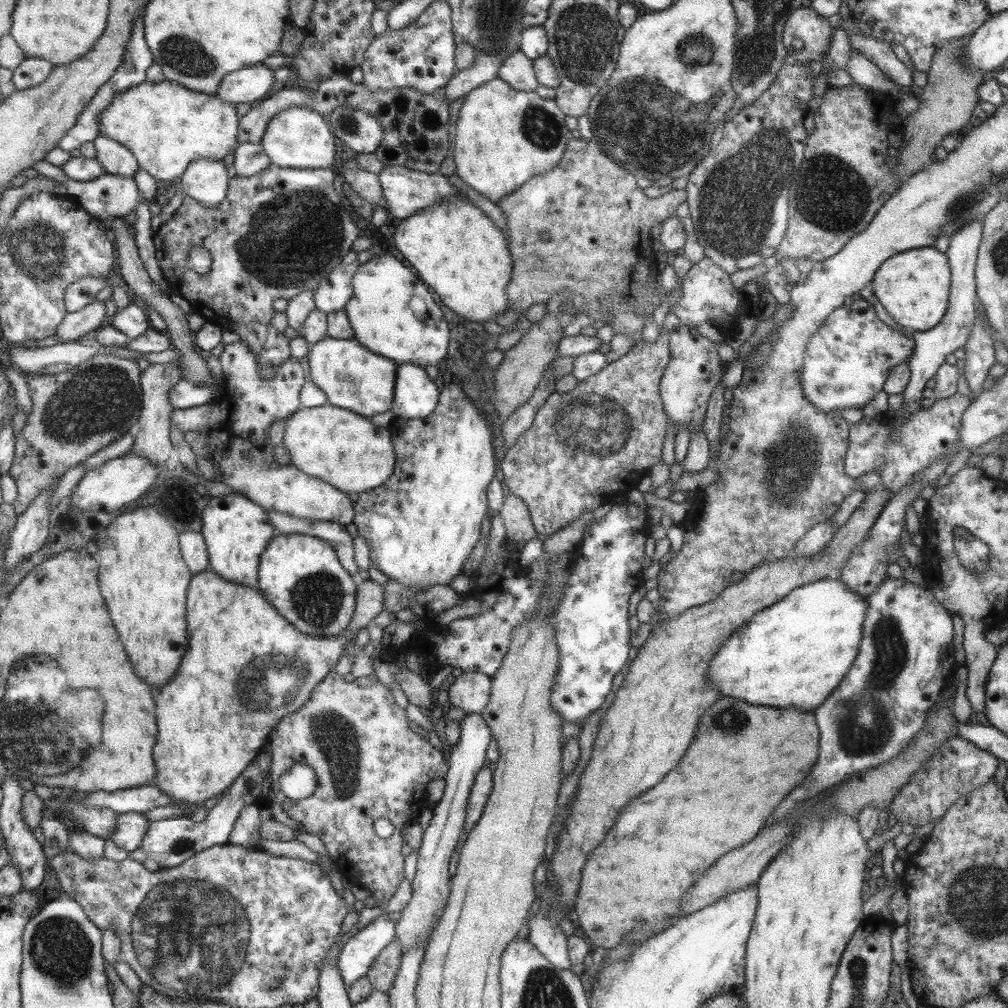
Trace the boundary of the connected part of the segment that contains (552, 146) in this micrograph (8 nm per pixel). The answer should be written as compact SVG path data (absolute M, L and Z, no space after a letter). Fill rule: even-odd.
M493 78L469 91L458 111L452 141L455 174L494 204L511 195L527 178L557 166L569 140L563 112L553 99L539 98L531 92L510 88Z

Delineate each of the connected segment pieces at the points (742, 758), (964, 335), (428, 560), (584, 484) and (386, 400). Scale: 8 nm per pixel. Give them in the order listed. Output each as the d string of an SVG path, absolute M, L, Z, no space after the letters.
M733 698L717 699L717 704L713 704L713 708L701 718L701 724L697 724L697 736L679 764L665 774L665 780L659 780L653 788L641 792L641 796L635 796L625 808L621 808L617 824L609 828L609 836L591 850L585 868L581 870L581 888L573 902L583 936L591 936L592 944L608 950L615 948L621 940L621 943L641 940L667 928L665 924L672 924L671 916L679 918L675 914L675 902L685 896L685 890L693 886L693 880L719 856L753 839L765 816L817 763L819 736L815 724L813 712L794 706L761 708Z
M973 219L957 229L948 239L948 247L944 252L951 269L951 286L948 294L948 308L943 318L935 327L926 331L911 332L912 354L907 360L910 377L905 388L902 390L906 409L892 412L891 417L896 423L905 415L915 412L919 406L919 399L922 398L921 391L925 388L925 382L933 378L936 370L944 363L947 354L951 354L957 348L963 348L966 340L974 327L975 308L978 300L974 281L974 266L976 265L976 254L982 237L982 219Z
M459 385L444 386L441 389L440 402L436 404L432 414L425 418L405 419L394 417L393 420L386 426L391 432L392 449L395 452L396 466L393 469L392 475L381 484L380 487L360 493L356 502L353 503L353 520L352 524L357 528L357 535L366 540L369 548L369 559L371 560L372 571L381 572L386 578L390 578L401 584L405 588L427 588L428 586L448 585L455 576L462 574L461 566L465 562L465 558L471 554L473 546L479 540L479 526L481 520L487 514L487 500L485 500L485 488L489 484L489 480L495 474L495 460L493 460L493 452L491 452L491 434L487 428L487 422L481 418L478 410L471 406L469 400L465 400L465 396L459 392Z
M665 328L658 333L658 339L655 342L647 342L644 338L631 346L627 354L620 356L617 360L606 364L595 375L588 376L584 381L576 383L576 385L566 393L551 392L546 398L543 406L536 412L534 423L516 440L514 446L507 450L501 461L501 476L503 476L503 487L508 495L513 495L528 508L529 517L532 520L533 529L537 534L553 535L561 528L569 525L573 520L577 520L583 512L592 512L600 505L611 503L615 496L626 496L629 490L637 488L637 482L640 478L647 475L649 469L661 461L661 442L665 436L665 428L667 428L667 418L665 418L664 404L660 397L659 380L663 377L663 368L667 367L667 360L671 358L669 350L667 350L668 330Z
M327 336L310 345L306 356L309 381L325 394L327 403L355 412L367 419L371 419L373 414L391 410L391 400L395 394L393 386L393 380L396 380L396 370L393 366L395 362L369 352L353 338L335 340Z

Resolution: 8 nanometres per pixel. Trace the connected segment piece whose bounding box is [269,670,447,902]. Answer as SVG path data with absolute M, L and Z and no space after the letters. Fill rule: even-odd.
M335 670L328 672L327 676L313 687L312 694L305 700L303 706L290 712L276 724L269 739L271 750L271 768L269 776L272 780L273 798L279 802L281 810L286 812L289 818L302 824L302 830L314 834L321 840L328 852L328 856L335 863L343 881L349 885L358 885L369 890L371 896L379 901L386 902L398 890L403 874L403 834L401 828L405 822L413 820L419 808L426 806L425 782L431 778L445 776L445 762L441 752L437 752L419 734L413 733L407 725L408 719L404 710L395 701L387 687L377 681L374 673L354 678L353 682L345 682ZM291 764L305 764L316 775L318 787L315 792L304 798L303 803L289 801L276 785L281 772L285 772ZM377 818L387 818L393 826L392 834L385 838L377 838L371 830L371 824Z

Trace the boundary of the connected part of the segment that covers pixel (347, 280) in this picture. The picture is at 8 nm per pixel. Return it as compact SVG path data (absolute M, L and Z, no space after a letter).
M347 252L344 259L329 272L328 278L321 280L314 290L314 308L324 313L344 310L352 298L352 278L359 266L356 254Z

